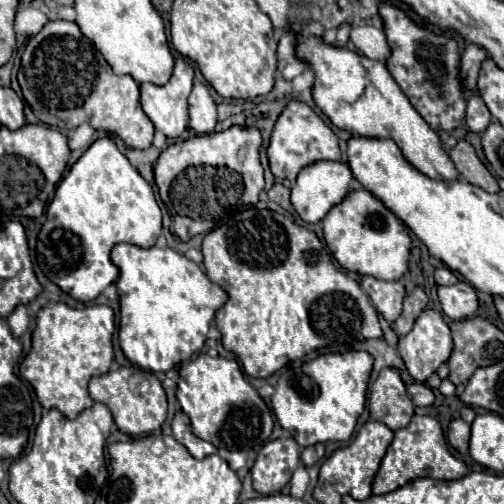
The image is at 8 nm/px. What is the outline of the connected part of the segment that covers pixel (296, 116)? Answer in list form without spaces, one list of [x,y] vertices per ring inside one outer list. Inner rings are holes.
[[[290,100],[284,110],[280,112],[278,120],[274,122],[270,142],[266,146],[266,158],[270,164],[270,170],[278,182],[284,178],[296,180],[296,174],[300,168],[318,162],[318,160],[340,160],[340,148],[336,134],[326,126],[326,122],[304,102]]]

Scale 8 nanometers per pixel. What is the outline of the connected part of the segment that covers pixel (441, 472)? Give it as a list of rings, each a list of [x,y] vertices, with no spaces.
[[[414,416],[408,426],[398,428],[394,432],[394,440],[380,462],[380,470],[372,480],[372,492],[388,494],[404,486],[406,482],[414,478],[424,478],[424,476],[434,480],[456,480],[456,478],[462,478],[466,472],[468,472],[466,464],[448,452],[448,444],[438,420],[430,416]]]

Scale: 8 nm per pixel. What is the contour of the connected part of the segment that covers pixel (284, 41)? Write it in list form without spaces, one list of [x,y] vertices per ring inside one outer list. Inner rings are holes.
[[[294,32],[282,34],[282,38],[278,40],[278,50],[276,50],[278,52],[278,72],[282,74],[284,80],[292,80],[306,70],[306,64],[294,54],[294,46],[296,46]]]

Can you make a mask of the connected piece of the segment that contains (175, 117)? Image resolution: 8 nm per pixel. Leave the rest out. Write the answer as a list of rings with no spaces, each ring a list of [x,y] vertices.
[[[178,58],[172,78],[164,86],[140,84],[142,110],[152,120],[156,130],[168,138],[178,138],[188,128],[188,94],[192,90],[194,68]]]

